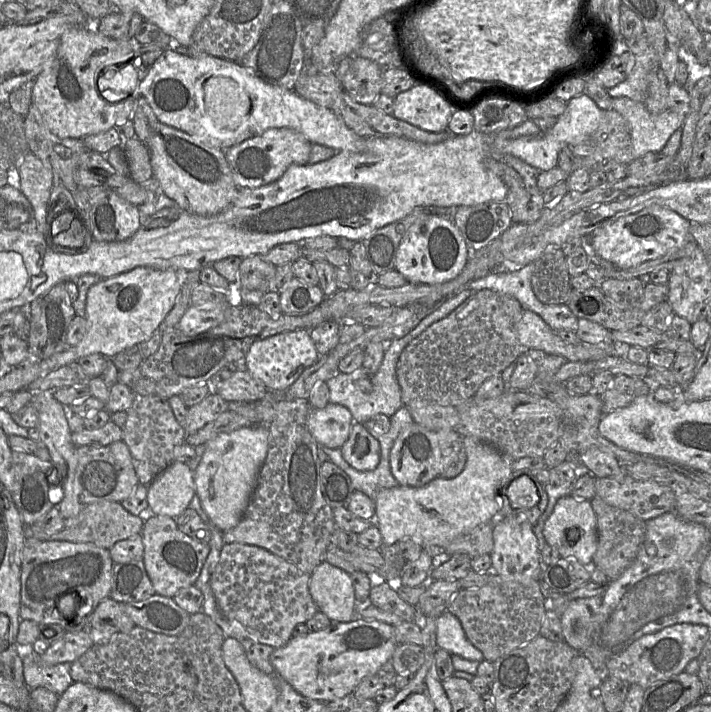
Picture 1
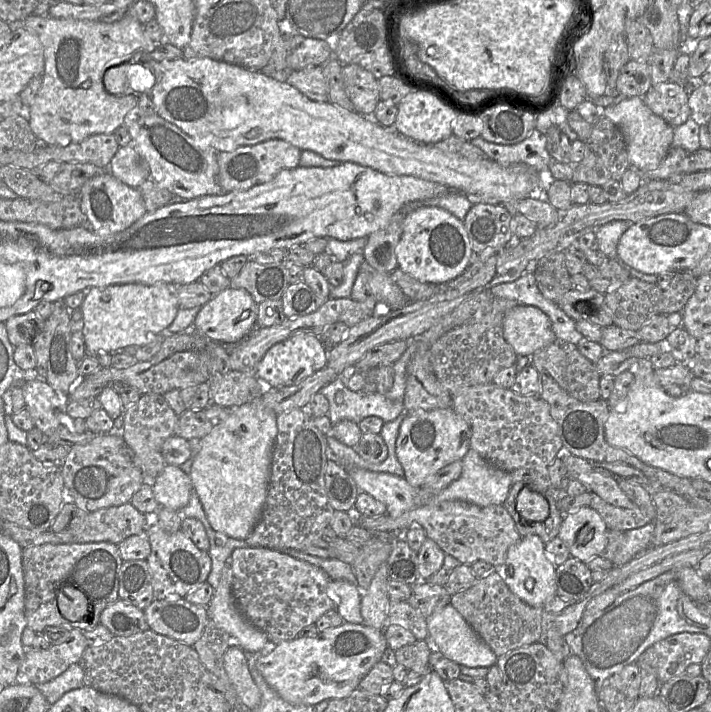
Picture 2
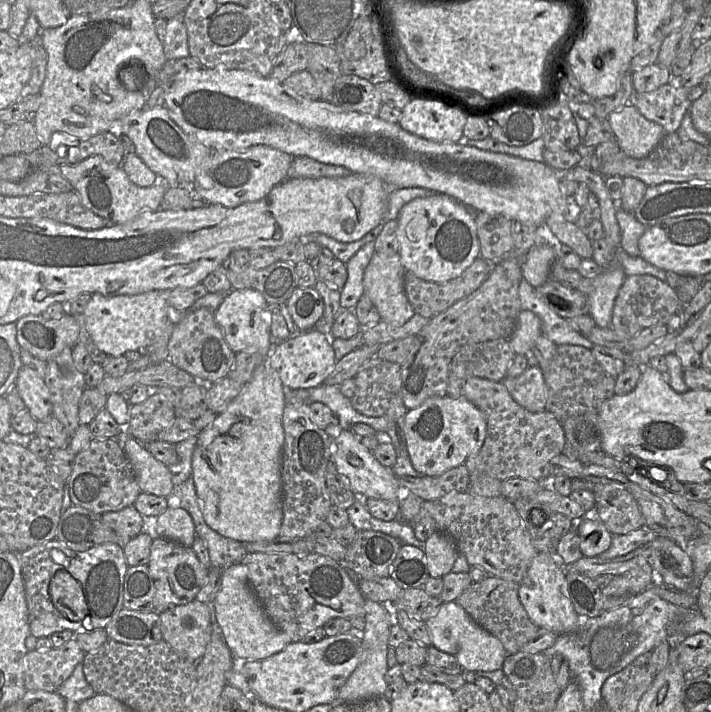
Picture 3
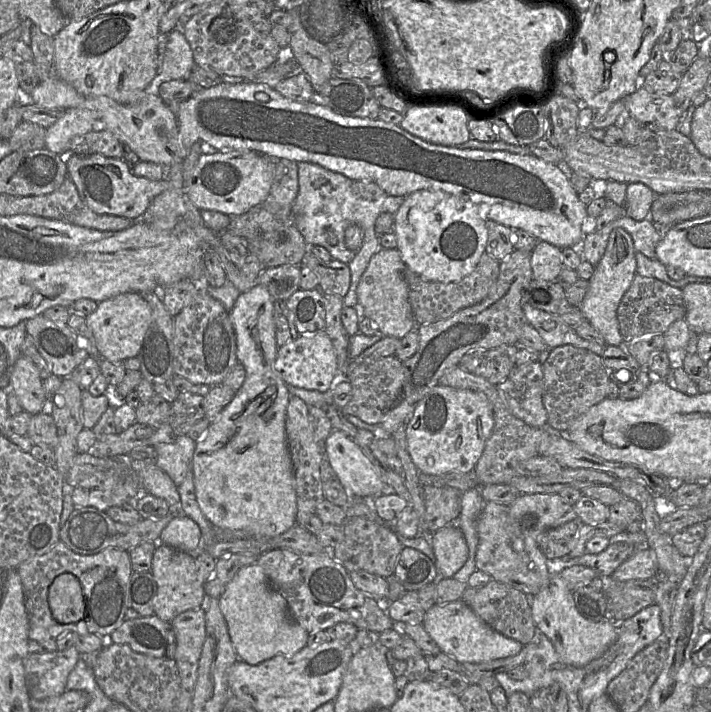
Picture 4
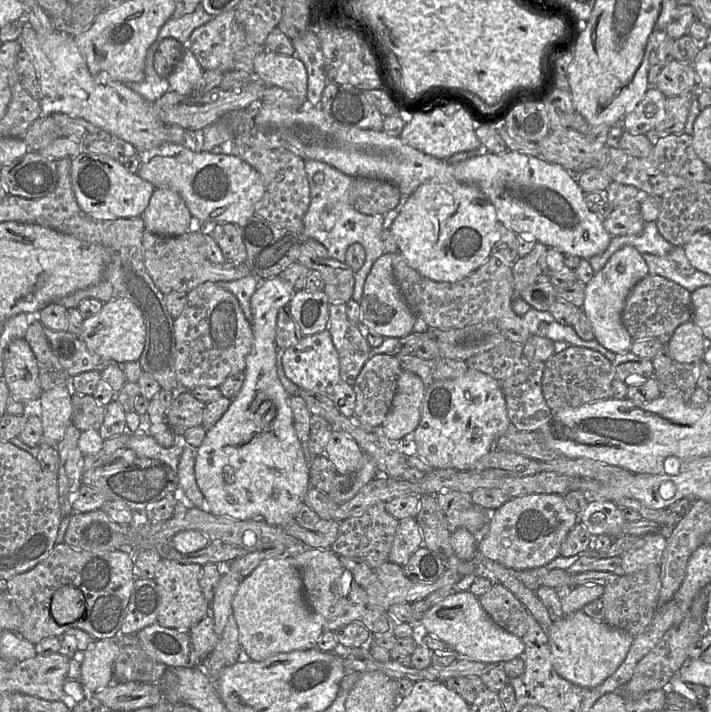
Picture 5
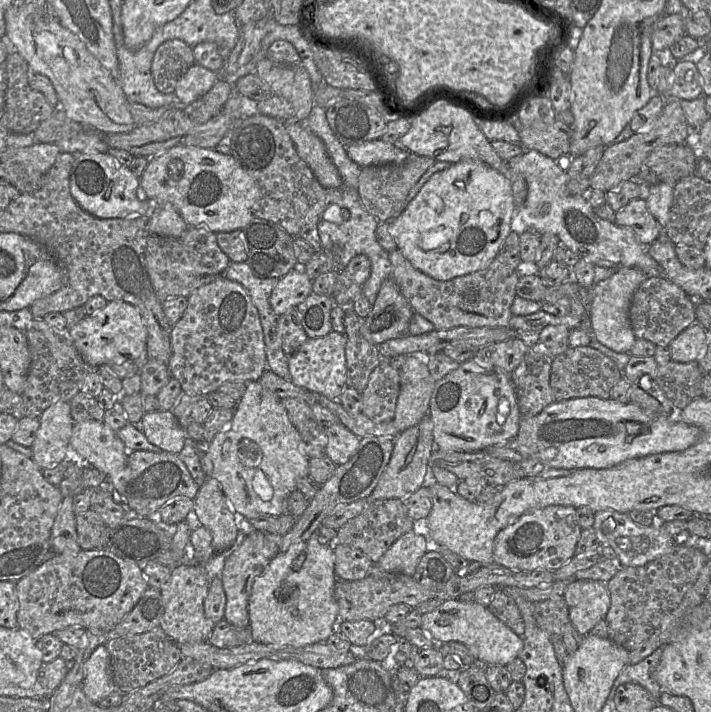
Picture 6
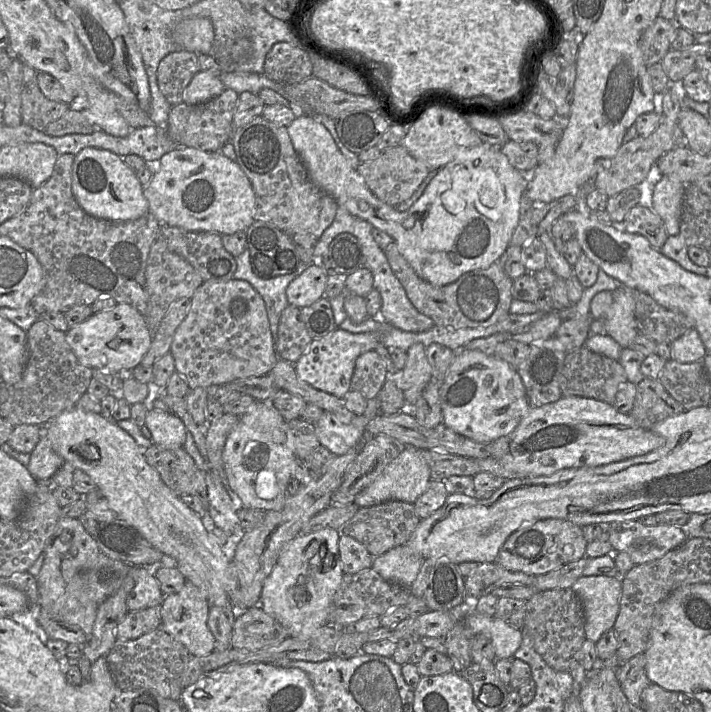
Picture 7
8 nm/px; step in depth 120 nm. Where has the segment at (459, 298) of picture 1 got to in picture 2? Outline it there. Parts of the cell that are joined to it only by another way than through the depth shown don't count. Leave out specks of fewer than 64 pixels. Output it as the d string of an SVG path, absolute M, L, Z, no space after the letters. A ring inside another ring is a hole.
M410 340L409 345L402 356L392 365L394 371L394 382L391 389L386 393L364 393L351 391L344 382L345 376L338 376L330 384L323 387L321 392L329 402L328 417L330 418L332 425L337 424L342 420L350 420L355 423L359 423L368 416L380 417L385 423L393 421L400 414L405 411L404 397L407 380L407 367L417 351L415 340Z

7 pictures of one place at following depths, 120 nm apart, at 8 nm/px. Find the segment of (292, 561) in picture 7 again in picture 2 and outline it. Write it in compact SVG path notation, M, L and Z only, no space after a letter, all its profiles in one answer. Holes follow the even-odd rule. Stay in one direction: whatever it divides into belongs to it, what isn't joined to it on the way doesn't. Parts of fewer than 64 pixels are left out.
M226 563L218 588L207 606L209 619L216 627L231 636L232 643L244 651L270 653L276 644L268 636L248 622L238 609L232 593L232 568Z

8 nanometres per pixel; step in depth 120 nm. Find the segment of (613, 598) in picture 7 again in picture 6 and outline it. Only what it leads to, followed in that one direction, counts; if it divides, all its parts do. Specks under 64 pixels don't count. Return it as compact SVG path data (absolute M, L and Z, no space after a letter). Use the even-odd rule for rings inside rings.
M572 580L563 597L568 606L570 622L581 635L590 634L595 625L605 619L611 603L607 584L595 580Z

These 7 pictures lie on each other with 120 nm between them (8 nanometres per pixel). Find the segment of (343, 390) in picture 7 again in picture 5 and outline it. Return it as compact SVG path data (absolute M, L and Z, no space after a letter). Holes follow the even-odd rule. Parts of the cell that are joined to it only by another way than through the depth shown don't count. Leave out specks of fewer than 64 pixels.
M386 252L374 262L365 280L363 295L359 303L360 326L366 334L400 339L413 331L416 316L406 303L394 278L393 254ZM327 329L304 336L297 344L281 351L281 363L287 378L300 389L331 396L335 387L341 382L338 352Z

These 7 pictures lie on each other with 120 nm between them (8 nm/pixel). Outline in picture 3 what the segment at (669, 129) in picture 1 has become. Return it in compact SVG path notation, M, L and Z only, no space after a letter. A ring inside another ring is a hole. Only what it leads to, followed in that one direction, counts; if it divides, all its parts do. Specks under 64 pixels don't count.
M628 103L607 118L621 151L628 157L647 157L666 134L659 124L647 120Z

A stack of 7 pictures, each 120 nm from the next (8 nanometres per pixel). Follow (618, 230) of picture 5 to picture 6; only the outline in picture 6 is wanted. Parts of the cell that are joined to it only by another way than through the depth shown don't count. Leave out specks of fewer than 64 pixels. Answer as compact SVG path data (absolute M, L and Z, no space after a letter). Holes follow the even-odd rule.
M641 198L631 200L615 212L613 222L620 227L632 229L636 239L648 246L658 239L662 231L662 227L648 210L646 201Z

